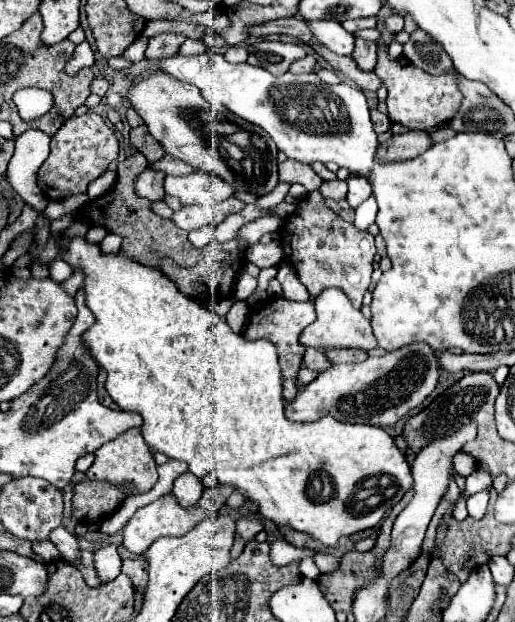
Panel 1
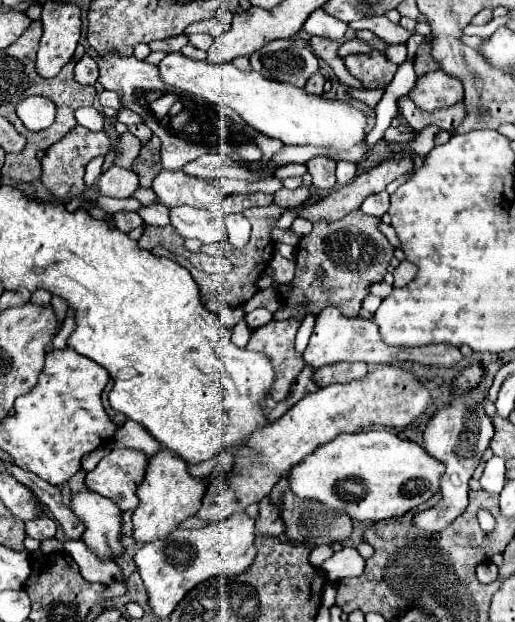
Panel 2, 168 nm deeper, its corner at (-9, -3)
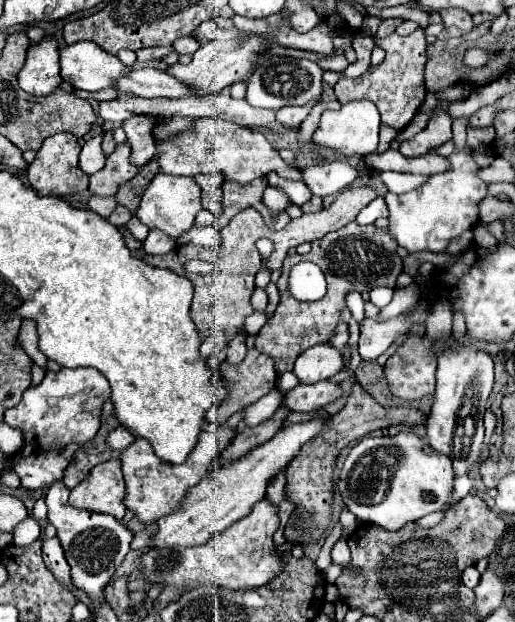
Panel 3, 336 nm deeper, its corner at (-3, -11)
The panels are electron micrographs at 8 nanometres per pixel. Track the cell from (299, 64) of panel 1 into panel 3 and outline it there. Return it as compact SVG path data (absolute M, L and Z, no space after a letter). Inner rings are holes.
M317 101L307 103L307 107L295 107L295 105L291 105L291 107L281 107L281 109L277 111L277 121L283 123L283 125L287 125L287 127L295 127L295 125L299 125L299 123L305 119L305 115L309 115L309 111L313 109L315 103L317 103Z

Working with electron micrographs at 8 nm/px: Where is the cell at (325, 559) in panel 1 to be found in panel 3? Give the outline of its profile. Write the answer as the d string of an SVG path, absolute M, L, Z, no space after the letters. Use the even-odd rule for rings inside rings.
M341 539L341 541L337 541L337 545L333 547L331 557L333 557L333 563L337 563L337 565L341 565L341 567L345 567L345 565L349 565L349 563L351 563L349 547L347 547L347 543L345 543L343 539Z

